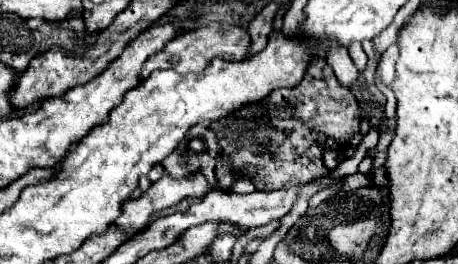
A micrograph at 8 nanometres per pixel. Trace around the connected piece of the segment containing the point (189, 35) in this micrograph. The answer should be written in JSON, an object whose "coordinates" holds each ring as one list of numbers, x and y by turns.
{"coordinates":[[208,24,190,32,184,32,182,36,172,38,166,48,154,56,150,56,142,68,139,84,141,84,154,68,174,68,180,74,186,72,200,72,212,58,224,58,224,60,244,60,248,56,250,38,242,28,228,28,226,24]]}

